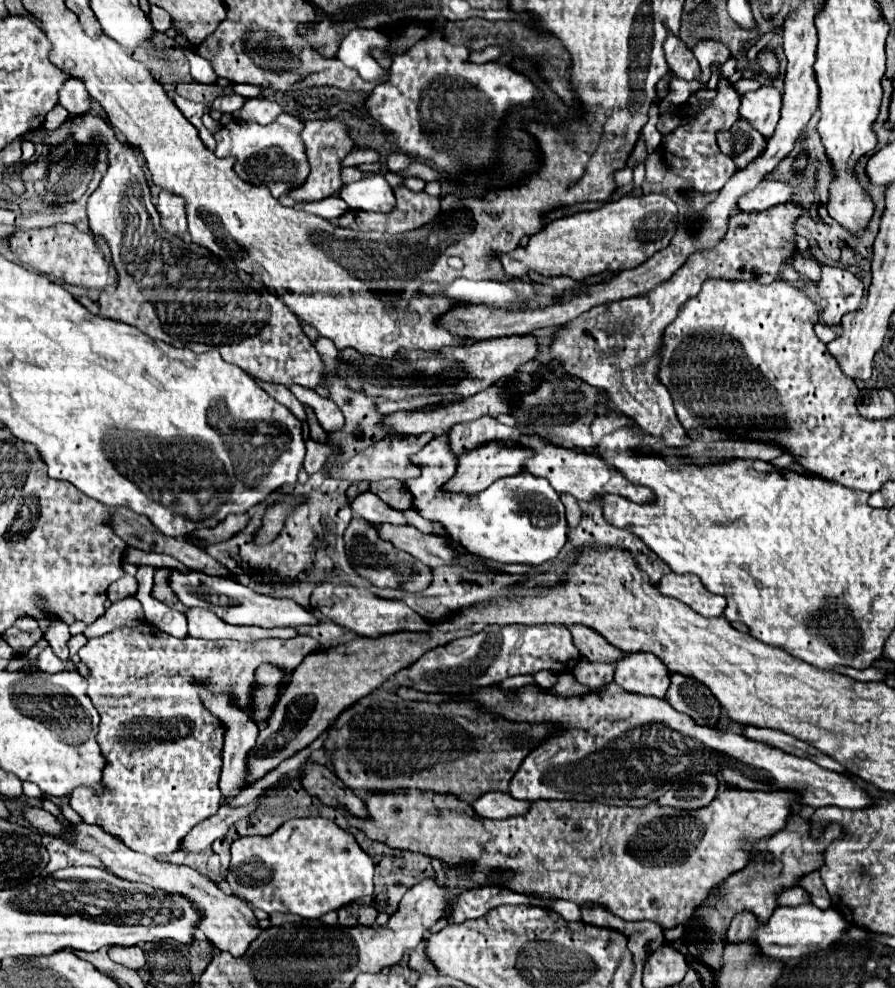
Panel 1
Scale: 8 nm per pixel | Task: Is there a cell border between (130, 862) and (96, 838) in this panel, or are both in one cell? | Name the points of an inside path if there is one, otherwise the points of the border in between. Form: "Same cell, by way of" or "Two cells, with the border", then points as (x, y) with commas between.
Same cell, by way of (115, 848)

